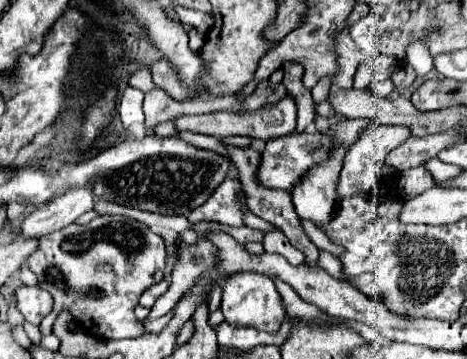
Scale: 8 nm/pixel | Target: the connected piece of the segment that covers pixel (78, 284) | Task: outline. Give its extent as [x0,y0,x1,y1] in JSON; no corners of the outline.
[27,215,167,341]

